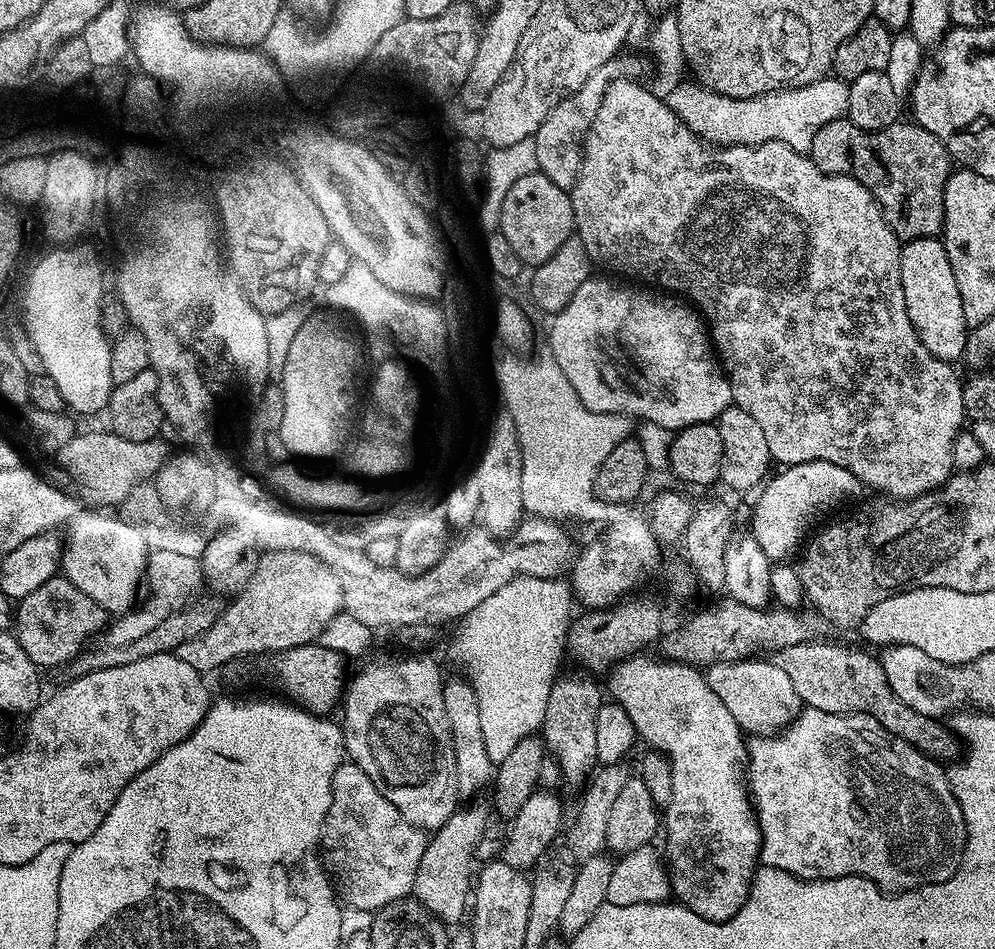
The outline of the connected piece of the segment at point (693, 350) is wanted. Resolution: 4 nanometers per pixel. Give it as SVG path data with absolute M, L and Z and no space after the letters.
M589 278L572 301L555 313L550 352L551 359L566 374L570 386L574 386L578 398L582 398L591 412L637 416L637 421L679 430L715 421L727 408L733 407L732 383L714 347L709 325L691 303L644 286L627 288L612 280L596 279Z

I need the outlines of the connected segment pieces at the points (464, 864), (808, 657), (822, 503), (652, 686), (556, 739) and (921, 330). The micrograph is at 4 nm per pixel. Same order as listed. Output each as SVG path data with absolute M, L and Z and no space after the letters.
M487 803L484 804L472 804L469 808L457 807L447 822L431 833L418 866L416 881L412 884L411 891L415 899L448 926L458 923L463 916L465 919L470 908L470 893L474 888L472 864L474 865L476 843L478 838L482 838L482 830L486 830L490 823L490 808Z
M804 638L794 646L781 648L775 653L774 662L778 670L788 675L794 690L798 690L801 705L827 712L863 714L874 718L883 728L890 730L890 734L902 738L907 744L913 744L926 756L941 758L957 755L957 737L945 725L944 729L937 717L920 714L891 691L875 655L867 656L844 644L823 644L820 640Z
M815 460L790 464L778 472L759 489L755 497L756 509L752 512L750 534L755 537L758 546L762 546L762 554L766 554L768 560L784 562L792 558L788 556L797 555L798 549L809 535L808 527L815 516L820 516L823 512L838 507L843 500L858 495L862 491L862 485L853 472L842 466L834 466L834 462Z
M641 654L615 664L606 676L606 692L622 706L622 710L626 710L626 714L630 714L637 737L643 743L645 740L649 749L667 756L674 773L674 795L662 816L663 831L668 831L663 851L672 881L672 896L702 919L721 924L742 910L760 864L760 823L756 820L745 776L748 763L746 736L738 722L734 722L730 710L726 710L722 698L710 690L707 675L701 669L691 664L655 659Z
M580 674L584 676L564 676L561 675L552 684L550 690L550 702L546 706L546 718L544 719L544 727L542 729L542 739L546 745L547 751L557 760L558 766L561 767L563 783L583 785L585 781L591 777L594 769L597 767L598 761L598 741L596 725L596 712L601 706L602 688L595 684L593 677L588 674Z
M927 236L907 241L900 250L900 269L902 270L902 294L906 294L906 314L910 314L910 322L922 346L930 350L935 360L959 361L964 354L970 326L962 310L962 294L958 294L958 282L954 282L954 270L950 270L950 258L946 258L943 239Z

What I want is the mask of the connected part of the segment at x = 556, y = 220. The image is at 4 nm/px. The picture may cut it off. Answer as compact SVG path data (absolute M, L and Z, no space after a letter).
M537 170L518 179L510 187L501 210L498 232L508 239L525 265L535 266L554 258L564 243L573 239L577 228L571 195Z

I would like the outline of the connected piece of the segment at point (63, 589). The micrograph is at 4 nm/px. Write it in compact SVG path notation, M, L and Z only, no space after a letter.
M53 578L17 603L12 630L32 664L37 669L45 670L56 668L72 659L88 638L103 629L105 622L103 609L86 598L72 583L62 578Z

